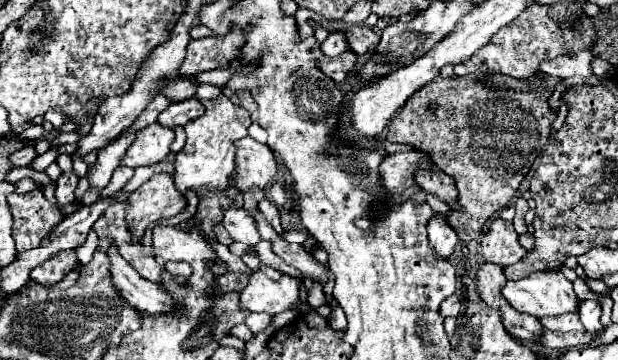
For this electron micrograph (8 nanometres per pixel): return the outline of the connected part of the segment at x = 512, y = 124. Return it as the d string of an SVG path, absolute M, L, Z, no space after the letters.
M473 76L463 78L437 78L429 82L425 88L417 90L417 94L409 96L405 106L393 118L387 140L411 144L417 150L425 150L433 156L433 162L441 166L451 178L455 178L455 186L459 190L457 210L449 210L449 224L455 228L459 240L475 240L483 232L487 220L507 206L507 202L515 196L521 180L529 172L533 160L543 152L549 142L551 126L557 114L549 108L547 100L533 98L515 90L489 90L483 84L475 82Z

